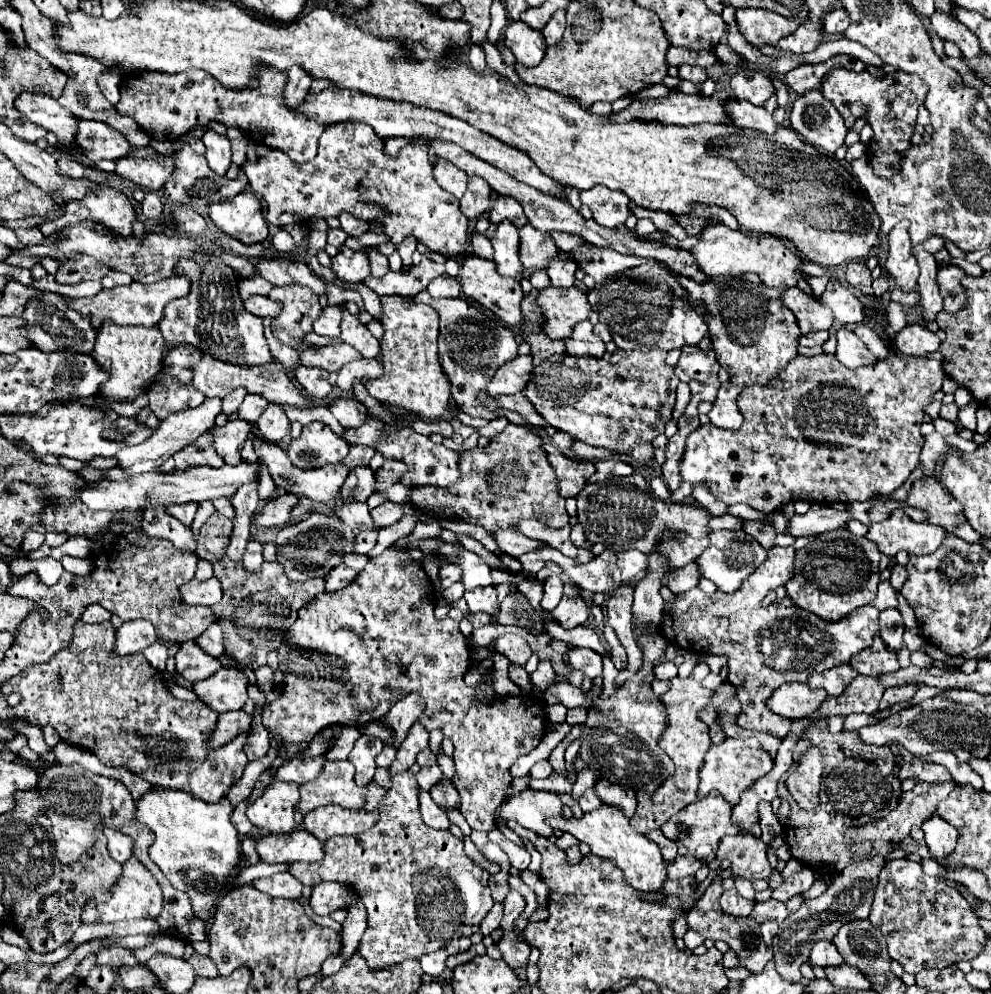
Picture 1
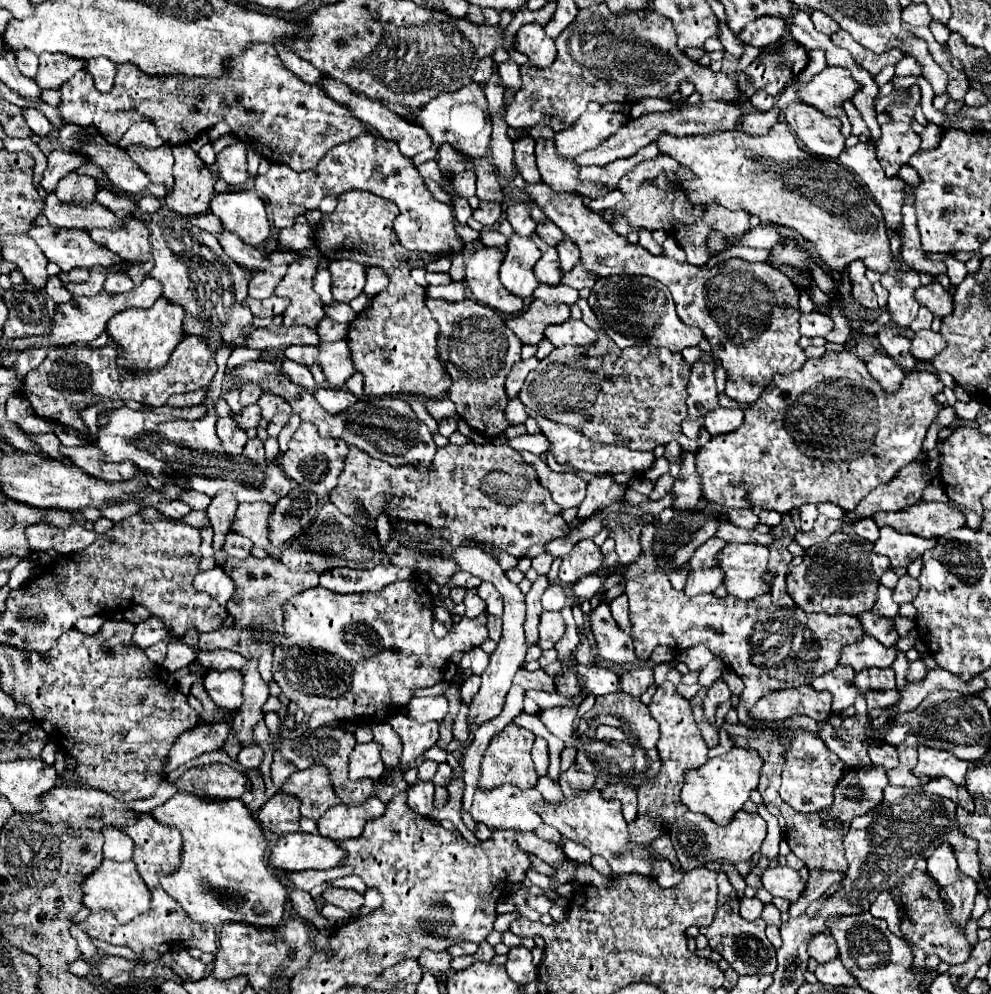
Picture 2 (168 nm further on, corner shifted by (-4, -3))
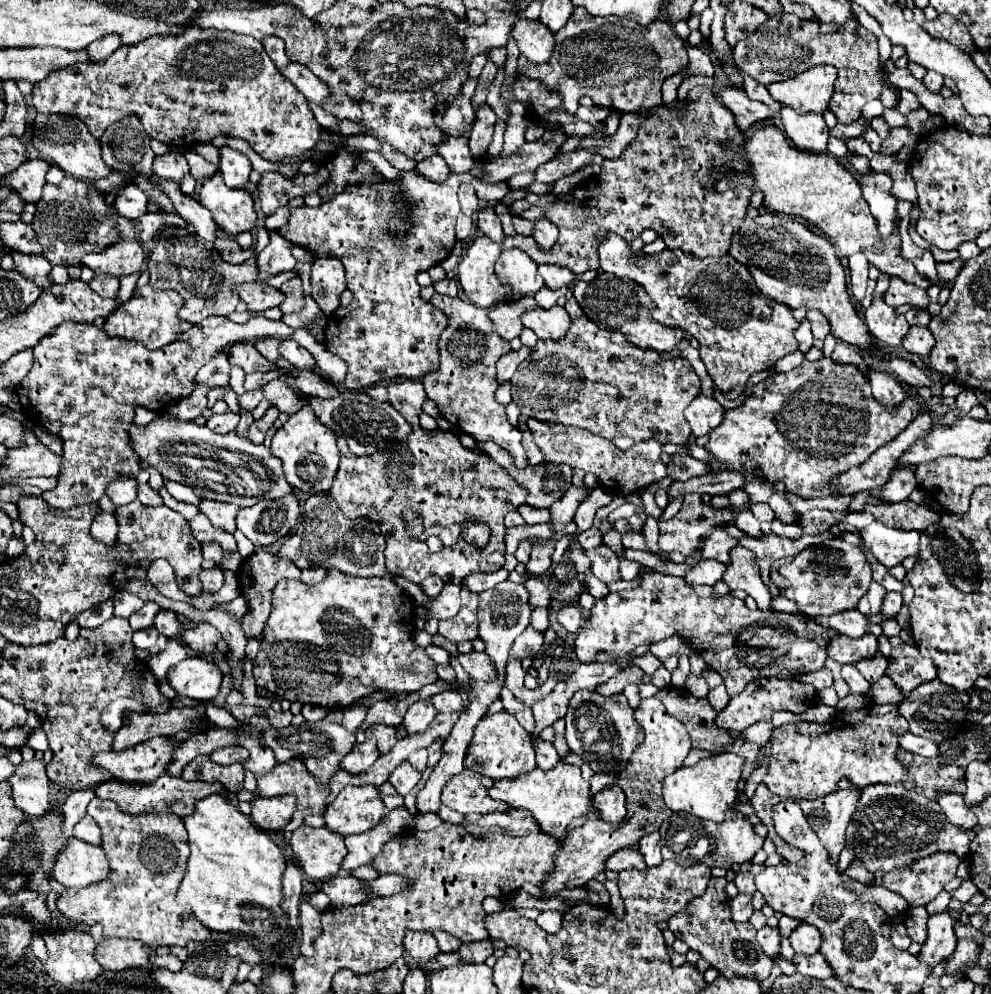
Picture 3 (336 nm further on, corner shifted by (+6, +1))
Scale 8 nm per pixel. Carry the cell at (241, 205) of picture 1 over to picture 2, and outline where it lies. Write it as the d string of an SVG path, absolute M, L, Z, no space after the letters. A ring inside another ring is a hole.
M233 190L229 194L219 194L211 200L211 212L221 220L223 228L237 234L249 246L261 246L269 238L269 220L265 214L265 204L255 190Z

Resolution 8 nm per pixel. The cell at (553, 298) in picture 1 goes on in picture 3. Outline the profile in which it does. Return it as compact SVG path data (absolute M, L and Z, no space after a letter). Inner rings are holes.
M519 296L513 300L505 300L501 304L497 304L497 308L489 310L489 318L493 322L495 332L503 338L503 340L513 340L519 336L519 332L523 330L523 324L519 320L519 316L525 310L537 308L535 300L531 296Z

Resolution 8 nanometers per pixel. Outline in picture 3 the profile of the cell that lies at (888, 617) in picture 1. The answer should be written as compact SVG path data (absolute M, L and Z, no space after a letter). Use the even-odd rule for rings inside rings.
M849 610L849 612L839 612L837 616L815 616L813 618L817 624L821 624L823 628L831 628L839 634L845 634L845 636L851 636L851 638L857 638L857 636L863 636L867 632L867 616L863 616L861 612L857 610Z

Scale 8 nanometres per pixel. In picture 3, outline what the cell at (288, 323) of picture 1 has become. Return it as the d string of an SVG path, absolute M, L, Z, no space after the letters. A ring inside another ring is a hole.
M291 278L289 282L283 284L281 292L285 292L285 300L281 302L281 312L287 314L287 312L299 312L305 304L303 300L303 286L301 286L301 280L299 278Z

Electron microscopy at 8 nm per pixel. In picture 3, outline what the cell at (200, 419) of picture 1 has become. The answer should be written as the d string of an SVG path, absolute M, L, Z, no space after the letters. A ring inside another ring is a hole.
M23 422L25 434L19 448L11 448L1 464L1 480L29 478L29 476L59 476L61 456L55 456L47 446L43 446L31 430L31 424Z

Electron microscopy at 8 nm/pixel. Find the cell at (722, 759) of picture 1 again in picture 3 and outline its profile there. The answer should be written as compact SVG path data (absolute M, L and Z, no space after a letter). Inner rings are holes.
M715 754L711 758L699 760L691 768L679 768L671 776L663 780L663 800L665 806L673 812L689 812L697 818L721 822L725 818L727 808L737 800L737 784L741 778L743 758L737 754Z

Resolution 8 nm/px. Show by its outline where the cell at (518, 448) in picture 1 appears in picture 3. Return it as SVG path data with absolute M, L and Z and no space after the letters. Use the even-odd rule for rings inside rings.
M409 379L393 380L393 382L395 384L391 384L391 382L387 384L387 394L389 394L387 400L393 408L397 408L397 412L401 412L401 416L405 416L405 420L409 420L409 424L413 424L411 436L399 442L397 452L375 452L371 456L355 456L353 452L349 452L347 444L341 438L337 438L341 462L339 462L339 470L333 478L333 486L329 490L331 498L337 502L339 510L345 514L345 518L369 516L371 520L379 522L381 534L385 536L385 542L387 542L387 548L385 548L387 570L397 576L403 576L415 584L421 584L431 574L437 574L443 582L459 584L471 572L495 572L495 570L503 568L503 562L505 562L505 544L503 544L503 536L505 536L503 518L505 516L503 514L517 510L517 506L525 502L527 490L519 488L513 482L513 478L505 472L505 468L491 462L489 456L465 450L455 434L449 434L449 432L431 432L429 434L429 432L425 432L419 426L418 418L422 412L423 400L428 398L422 382ZM407 506L421 512L423 522L425 522L425 532L415 540L405 536L405 528L403 528L403 520L401 520L401 510ZM467 516L479 516L491 528L489 544L483 550L477 550L477 548L465 544L465 540L461 538L461 524L463 524L463 520L467 520ZM429 536L439 536L445 548L441 552L429 552L429 548L425 544L425 540Z

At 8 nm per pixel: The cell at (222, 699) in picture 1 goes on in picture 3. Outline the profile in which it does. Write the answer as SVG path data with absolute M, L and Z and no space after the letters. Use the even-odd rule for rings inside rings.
M187 658L183 662L179 662L177 666L173 666L167 672L167 682L169 686L179 694L179 696L187 696L193 700L211 700L217 696L219 686L221 686L221 678L223 674L219 672L219 668L213 662L205 662L203 658Z

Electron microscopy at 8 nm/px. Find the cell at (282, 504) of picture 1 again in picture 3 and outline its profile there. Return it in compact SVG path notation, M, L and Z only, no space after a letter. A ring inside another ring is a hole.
M201 498L197 504L199 512L203 512L209 522L219 528L225 530L229 534L233 534L237 530L235 526L235 516L237 516L237 506L235 504L225 504L225 502L217 502L217 500L209 500L209 498Z

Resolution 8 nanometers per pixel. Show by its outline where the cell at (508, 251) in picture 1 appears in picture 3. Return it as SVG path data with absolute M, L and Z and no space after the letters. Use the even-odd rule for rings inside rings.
M519 248L503 250L495 264L495 272L501 282L511 284L511 290L517 296L533 296L545 286L537 272L537 264Z

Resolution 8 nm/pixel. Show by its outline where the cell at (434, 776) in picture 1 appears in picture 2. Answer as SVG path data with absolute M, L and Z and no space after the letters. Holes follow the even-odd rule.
M425 760L425 762L419 766L419 780L429 782L429 780L435 776L435 772L437 772L437 764Z

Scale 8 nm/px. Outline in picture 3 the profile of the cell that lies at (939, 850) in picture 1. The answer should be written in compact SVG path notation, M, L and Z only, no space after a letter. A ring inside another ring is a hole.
M941 912L929 918L929 934L921 952L917 954L921 962L935 968L941 960L953 954L953 948L957 942L955 932L953 932L953 922L955 918L951 918L947 912Z

